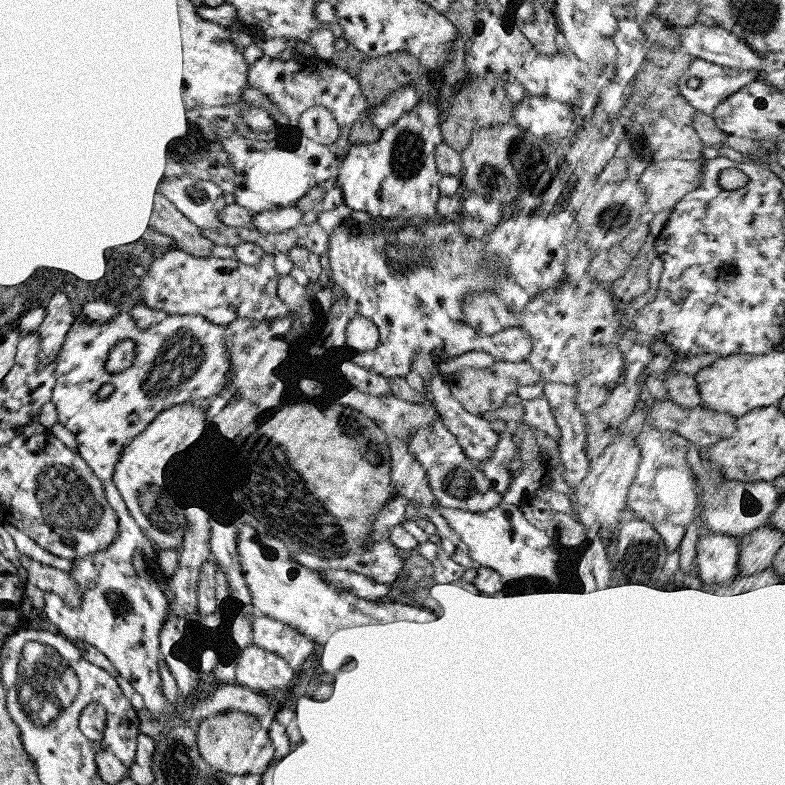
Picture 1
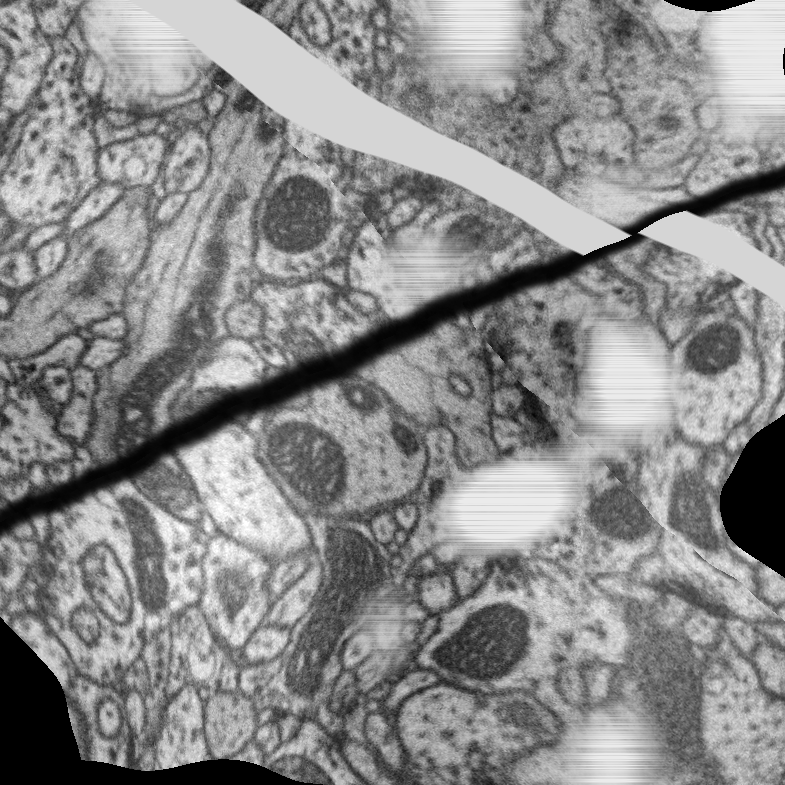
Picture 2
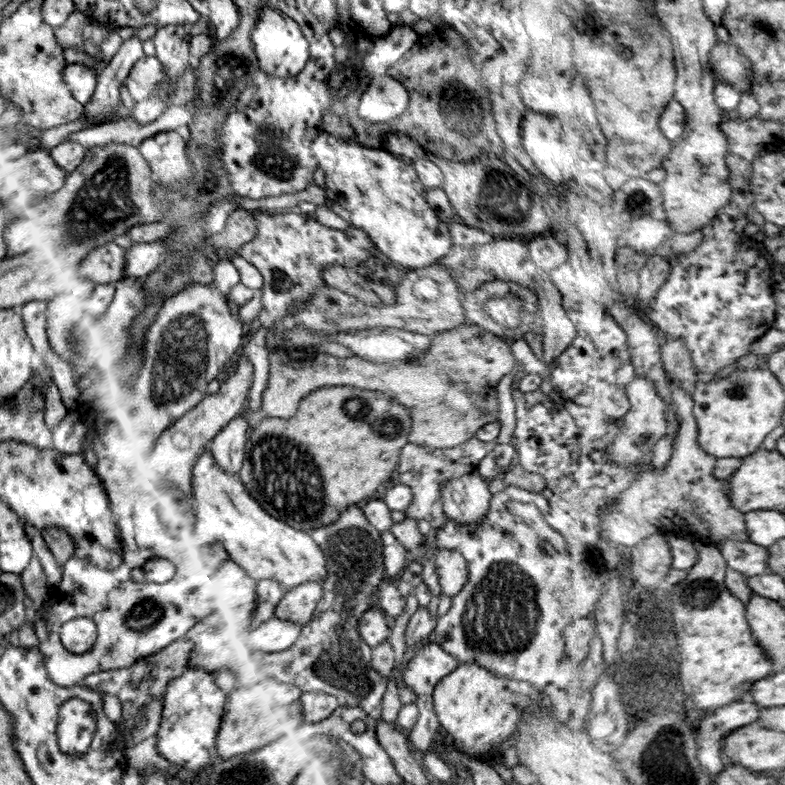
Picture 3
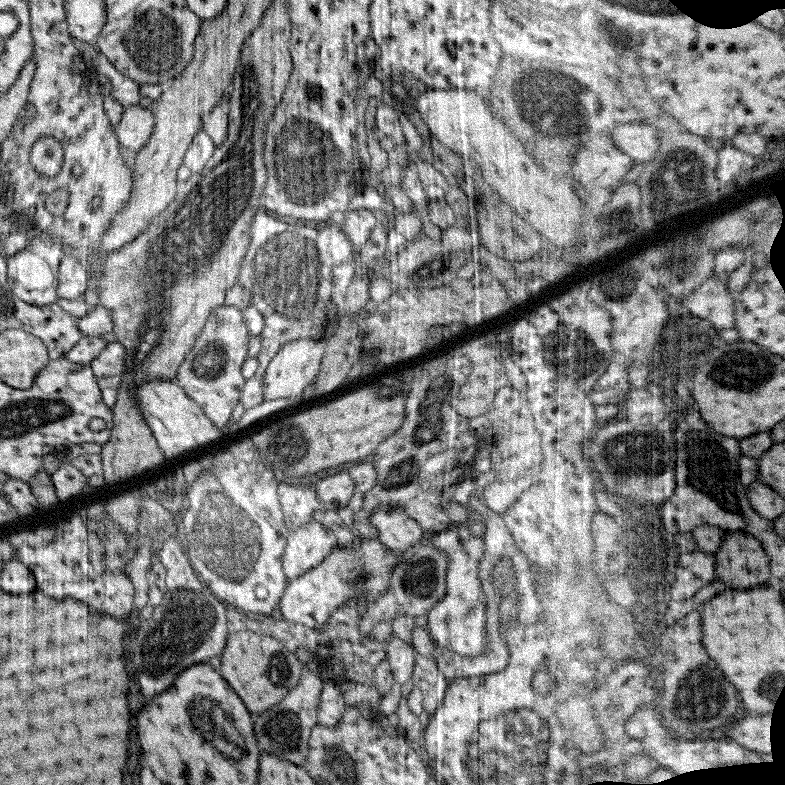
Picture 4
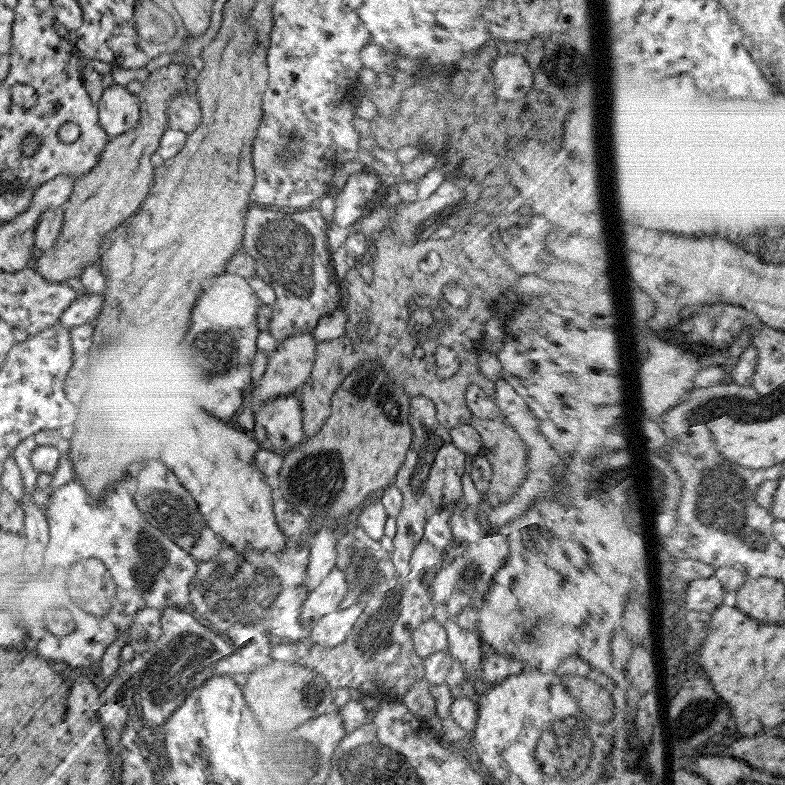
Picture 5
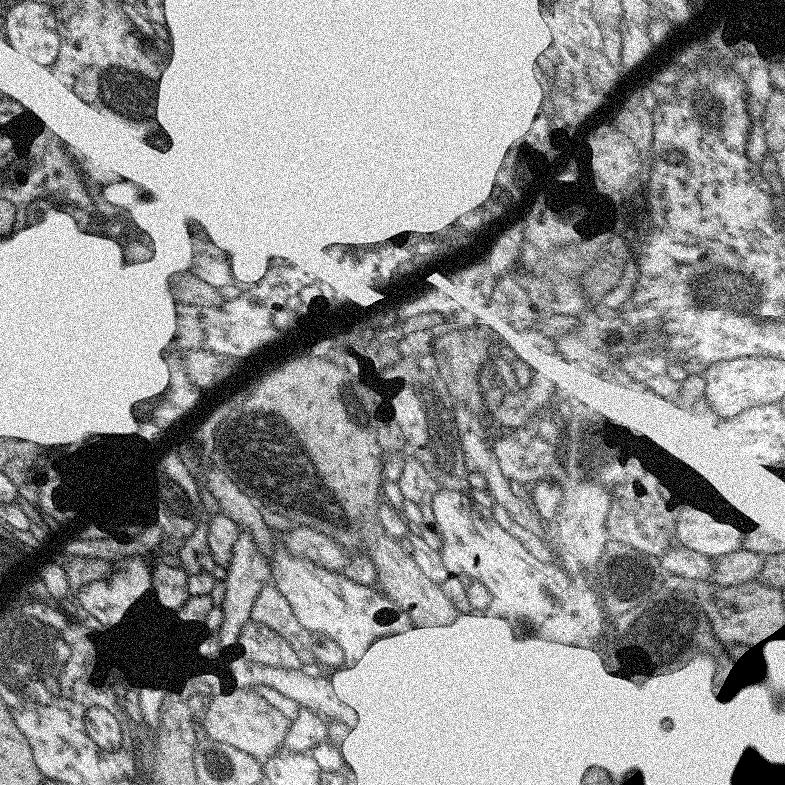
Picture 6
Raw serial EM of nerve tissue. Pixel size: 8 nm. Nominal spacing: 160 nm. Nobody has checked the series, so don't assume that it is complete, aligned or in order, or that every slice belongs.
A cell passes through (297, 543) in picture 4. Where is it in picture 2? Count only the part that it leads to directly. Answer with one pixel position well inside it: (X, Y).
(295, 602)

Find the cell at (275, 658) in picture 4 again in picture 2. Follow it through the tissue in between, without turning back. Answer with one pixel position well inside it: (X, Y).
(227, 725)

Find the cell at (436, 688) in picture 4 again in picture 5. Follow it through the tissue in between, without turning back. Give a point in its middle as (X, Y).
(468, 649)

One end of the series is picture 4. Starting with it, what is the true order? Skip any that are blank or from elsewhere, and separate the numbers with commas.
4, 5, 2, 3, 1, 6

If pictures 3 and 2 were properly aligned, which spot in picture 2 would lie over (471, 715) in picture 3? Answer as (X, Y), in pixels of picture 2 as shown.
(439, 725)

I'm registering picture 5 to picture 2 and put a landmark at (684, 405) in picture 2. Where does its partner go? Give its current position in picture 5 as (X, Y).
(718, 440)

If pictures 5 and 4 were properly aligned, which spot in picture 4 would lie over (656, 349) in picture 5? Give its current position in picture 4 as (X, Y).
(676, 306)

